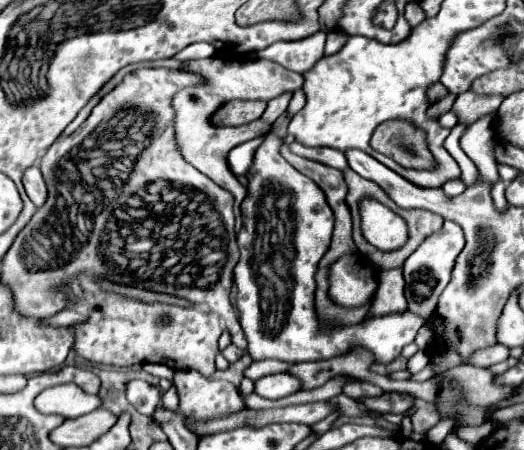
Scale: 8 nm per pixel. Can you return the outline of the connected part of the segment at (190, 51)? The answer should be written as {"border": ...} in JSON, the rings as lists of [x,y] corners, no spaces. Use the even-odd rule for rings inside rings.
{"border":[[[196,42],[196,44],[190,44],[190,46],[186,46],[184,50],[180,50],[176,56],[174,56],[174,60],[180,60],[180,62],[184,62],[184,60],[198,60],[198,58],[208,58],[208,56],[214,56],[214,46],[212,44],[208,44],[208,42]]]}

